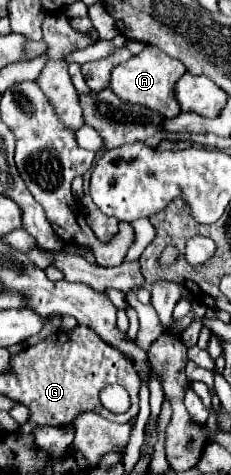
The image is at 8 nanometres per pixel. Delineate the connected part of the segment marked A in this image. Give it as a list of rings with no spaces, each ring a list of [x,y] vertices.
[[[145,47],[145,51],[137,57],[131,57],[127,63],[117,65],[111,71],[111,79],[109,79],[109,89],[125,103],[133,103],[133,105],[143,105],[147,109],[151,109],[153,113],[165,115],[165,117],[173,117],[179,115],[179,107],[177,101],[173,99],[173,83],[185,73],[185,65],[177,63],[177,59],[171,59],[169,55],[165,55],[161,49],[157,47]]]

